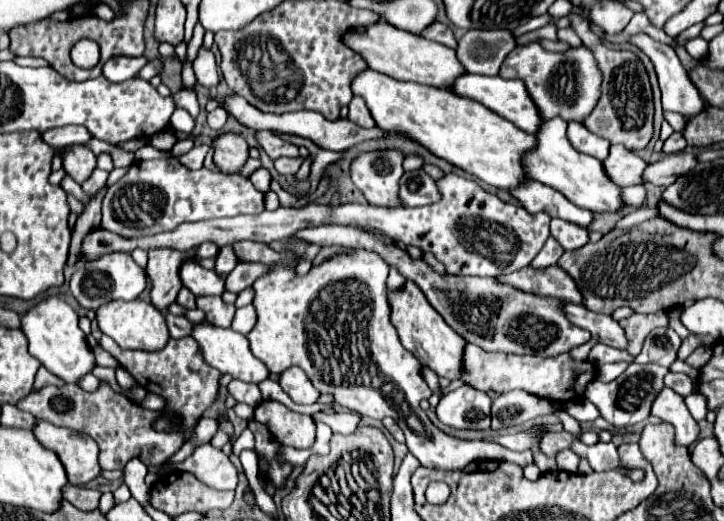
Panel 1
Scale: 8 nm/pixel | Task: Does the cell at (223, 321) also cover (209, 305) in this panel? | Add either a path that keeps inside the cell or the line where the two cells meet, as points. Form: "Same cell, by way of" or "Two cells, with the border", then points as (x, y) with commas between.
Same cell, by way of (216, 311)

